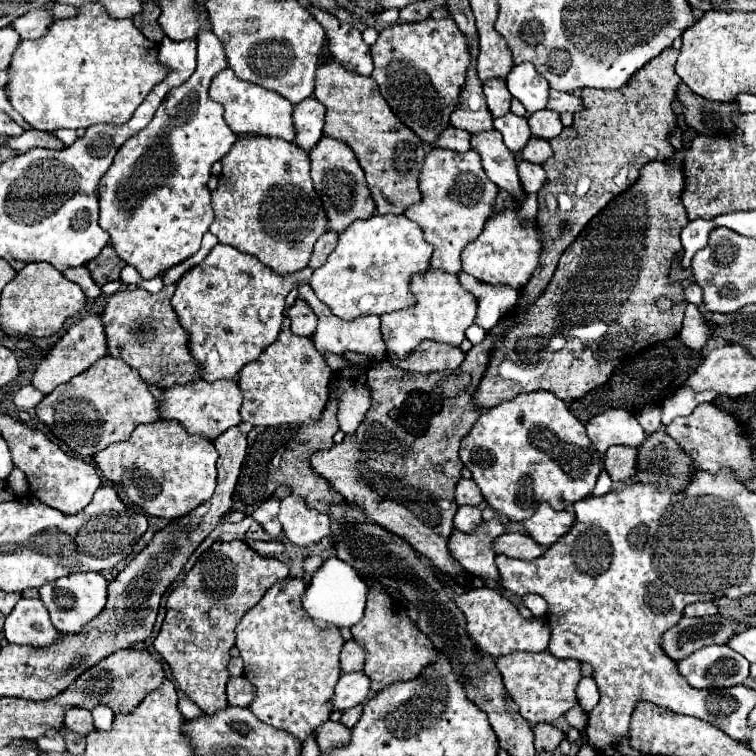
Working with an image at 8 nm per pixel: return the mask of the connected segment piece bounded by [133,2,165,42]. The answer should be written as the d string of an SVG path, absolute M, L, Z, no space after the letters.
M153 2L153 6L147 6L141 14L133 18L135 26L153 42L161 42L165 38L165 32L159 26L159 14L161 14L161 8L157 2Z

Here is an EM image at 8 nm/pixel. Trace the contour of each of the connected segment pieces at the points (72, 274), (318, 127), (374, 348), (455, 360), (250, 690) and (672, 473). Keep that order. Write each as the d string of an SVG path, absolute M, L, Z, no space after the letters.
M79 266L79 268L69 268L65 272L65 278L69 278L71 282L79 284L83 288L83 292L87 294L87 298L97 298L101 294L101 286L95 284L95 280L91 278L89 270L85 266Z
M309 96L295 106L293 122L297 130L297 146L303 150L311 150L323 136L325 106L321 106L319 100Z
M303 284L301 290L299 290L299 298L305 300L311 310L317 314L319 318L319 324L317 324L317 330L315 330L315 348L317 352L321 354L337 354L337 356L343 356L345 352L361 352L361 354L367 354L375 360L383 360L385 356L385 342L381 338L381 330L379 330L379 318L377 316L361 316L361 318L355 318L351 322L345 322L341 318L337 318L317 296L315 292L311 290L309 284Z
M425 340L421 342L421 348L417 348L417 352L411 352L405 360L397 360L397 356L387 356L387 360L393 364L393 368L399 368L403 372L431 374L459 368L463 356L465 354L457 346Z
M245 676L229 678L229 682L227 682L227 700L229 700L231 706L249 706L253 696L255 696L255 688Z
M661 426L639 446L637 474L627 482L649 482L679 490L689 484L693 474L695 468L691 466L689 456L679 450L675 440L665 434L665 426Z

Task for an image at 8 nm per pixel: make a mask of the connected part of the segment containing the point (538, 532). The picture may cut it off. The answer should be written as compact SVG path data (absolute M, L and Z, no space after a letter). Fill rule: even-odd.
M541 504L537 512L523 522L523 526L537 544L551 546L573 528L573 522L577 522L573 512L557 512L549 504Z

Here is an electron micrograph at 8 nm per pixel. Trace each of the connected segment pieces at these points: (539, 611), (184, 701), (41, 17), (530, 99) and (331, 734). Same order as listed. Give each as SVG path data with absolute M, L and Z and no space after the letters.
M525 596L523 604L533 612L533 616L543 618L547 614L547 602L541 596Z
M181 698L179 704L177 704L177 708L183 714L183 718L187 718L187 720L201 716L201 708L197 704L193 704L189 698Z
M39 8L39 10L31 10L23 16L19 16L13 22L13 28L21 34L21 38L29 38L29 40L37 40L41 36L45 36L45 32L49 32L49 24L53 24L53 12L49 12L49 8Z
M529 62L517 64L505 80L507 80L507 88L513 94L513 98L517 98L527 108L529 114L539 112L547 106L549 84L533 68L533 64L529 64Z
M323 722L317 730L317 744L321 752L333 752L337 748L343 748L345 744L349 744L349 736L351 730L341 726L339 722Z

